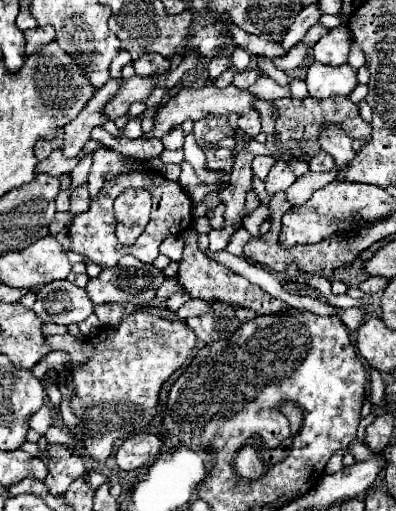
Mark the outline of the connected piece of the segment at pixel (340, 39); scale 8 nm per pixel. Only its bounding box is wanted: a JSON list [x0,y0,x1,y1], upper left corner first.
[312,26,352,66]

